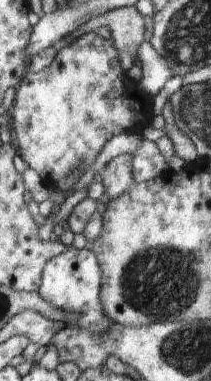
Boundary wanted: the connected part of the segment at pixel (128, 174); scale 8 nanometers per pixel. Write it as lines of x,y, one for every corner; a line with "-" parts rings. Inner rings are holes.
117,155
106,164
101,173
102,185
104,185
104,189
111,199
118,198
134,182
131,168
132,160
131,155

